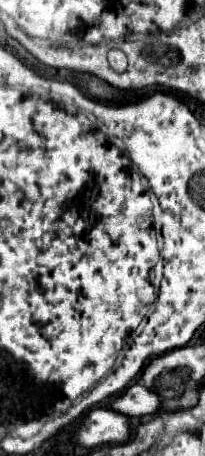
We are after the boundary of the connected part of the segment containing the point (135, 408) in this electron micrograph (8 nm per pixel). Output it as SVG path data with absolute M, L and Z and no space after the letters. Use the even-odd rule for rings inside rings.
M134 384L122 396L118 396L110 408L126 416L148 416L160 408L160 396L142 384Z

